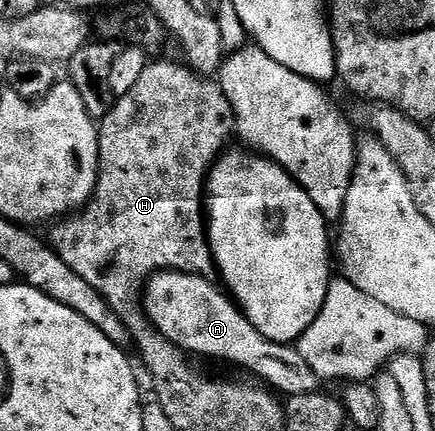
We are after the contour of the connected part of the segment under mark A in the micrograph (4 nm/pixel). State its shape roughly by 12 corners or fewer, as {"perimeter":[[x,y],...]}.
{"perimeter":[[165,269],[145,313],[186,354],[254,373],[286,398],[318,392],[293,345],[255,331],[220,284]]}

